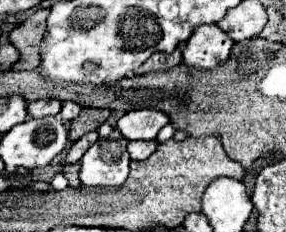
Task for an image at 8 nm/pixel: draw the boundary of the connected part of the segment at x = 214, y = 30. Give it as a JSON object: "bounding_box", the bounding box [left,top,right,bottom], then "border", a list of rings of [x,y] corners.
{"bounding_box":[182,25,234,69],"border":[[[198,25],[182,51],[184,63],[198,69],[212,69],[224,63],[234,41],[218,25]]]}

